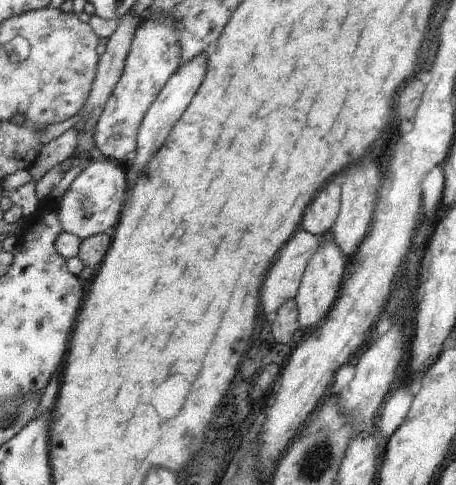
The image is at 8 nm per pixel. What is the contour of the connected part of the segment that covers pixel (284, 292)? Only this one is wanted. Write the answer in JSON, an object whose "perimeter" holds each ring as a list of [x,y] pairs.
{"perimeter":[[[297,230],[291,240],[287,240],[285,246],[277,252],[273,266],[267,270],[267,276],[259,288],[259,304],[269,318],[285,300],[295,298],[307,261],[317,250],[319,240],[321,235]]]}

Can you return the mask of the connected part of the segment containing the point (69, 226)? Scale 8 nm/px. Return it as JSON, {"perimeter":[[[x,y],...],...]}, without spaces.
{"perimeter":[[[102,160],[91,162],[75,178],[61,198],[57,209],[59,221],[65,232],[75,234],[81,240],[109,232],[111,228],[119,226],[122,211],[126,208],[127,197],[127,171],[115,162]]]}

